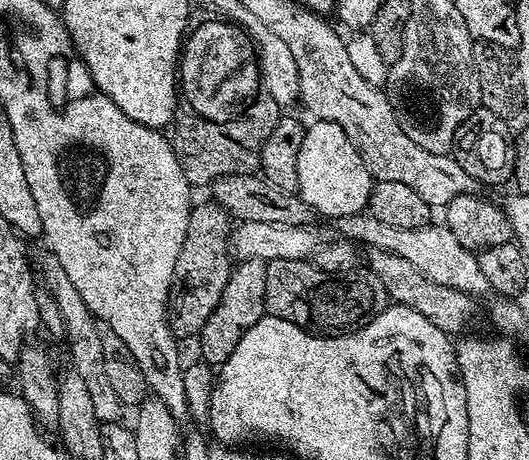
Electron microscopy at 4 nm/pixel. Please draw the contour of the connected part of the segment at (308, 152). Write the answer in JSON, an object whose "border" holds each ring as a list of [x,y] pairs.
{"border":[[[313,120],[311,124],[305,128],[302,148],[298,150],[298,187],[296,192],[308,204],[313,214],[320,216],[321,213],[322,216],[329,217],[329,219],[365,212],[368,208],[374,178],[370,175],[360,150],[346,135],[346,131],[342,131],[342,127],[338,127],[338,123]]]}

